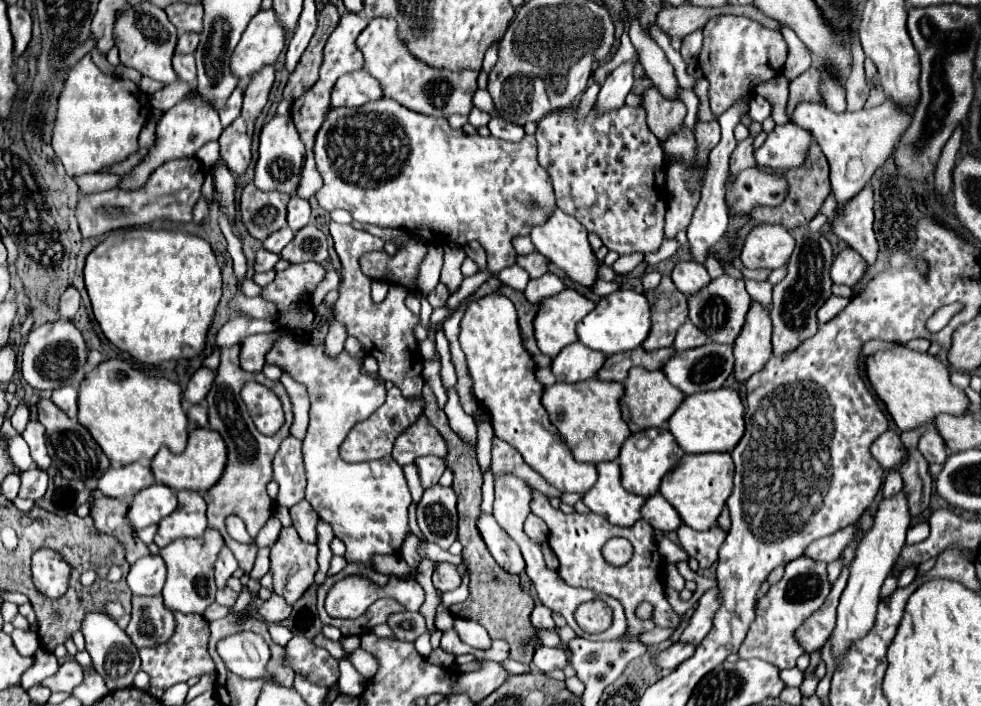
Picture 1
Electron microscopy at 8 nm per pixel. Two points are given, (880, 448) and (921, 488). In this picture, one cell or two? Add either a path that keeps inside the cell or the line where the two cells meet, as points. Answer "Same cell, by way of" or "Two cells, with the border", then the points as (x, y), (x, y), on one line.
Two cells, with the border (898, 468), (899, 465), (901, 465), (901, 463), (905, 460), (905, 457), (907, 456), (906, 449), (904, 448), (904, 445), (902, 444), (899, 435)

